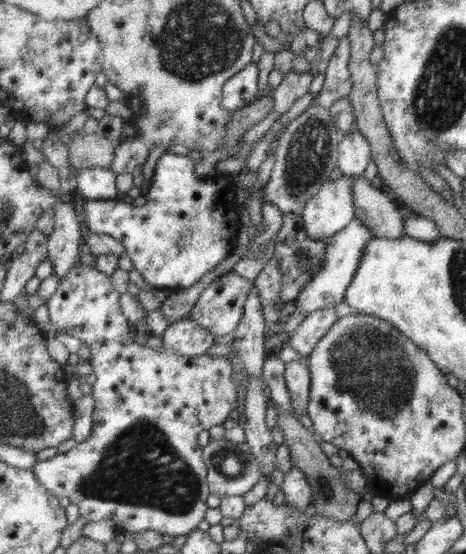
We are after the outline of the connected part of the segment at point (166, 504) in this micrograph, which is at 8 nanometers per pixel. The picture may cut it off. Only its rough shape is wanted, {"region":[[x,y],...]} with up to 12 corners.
{"region":[[110,277],[47,300],[91,352],[91,434],[30,469],[128,537],[204,520],[229,359],[136,344]]}

